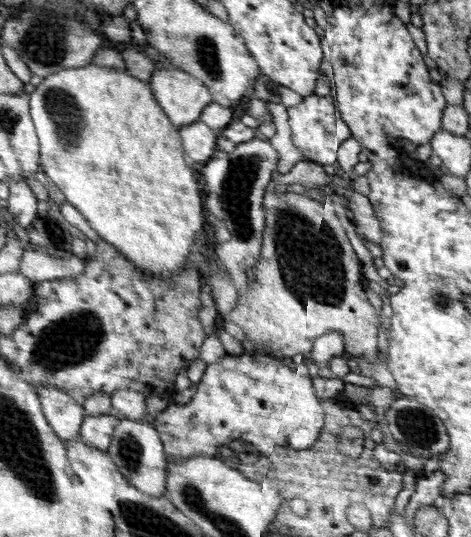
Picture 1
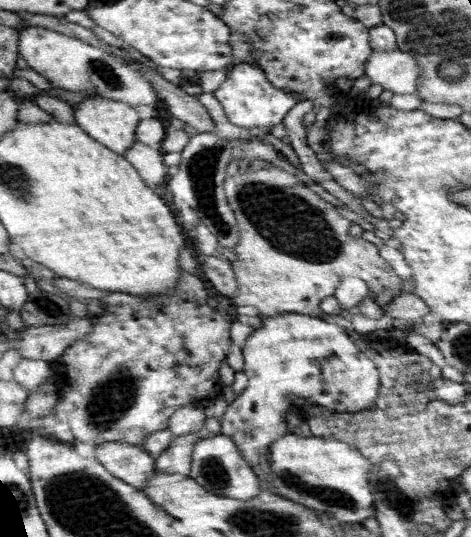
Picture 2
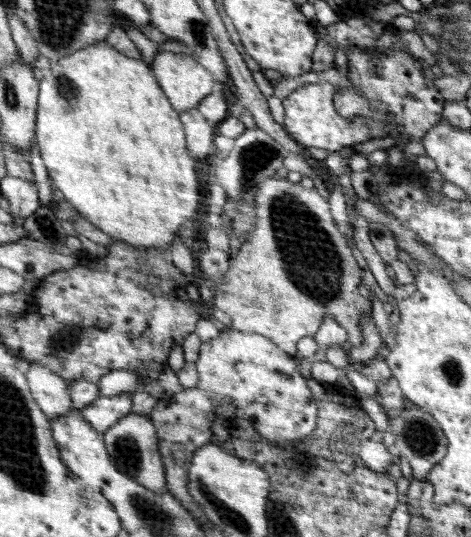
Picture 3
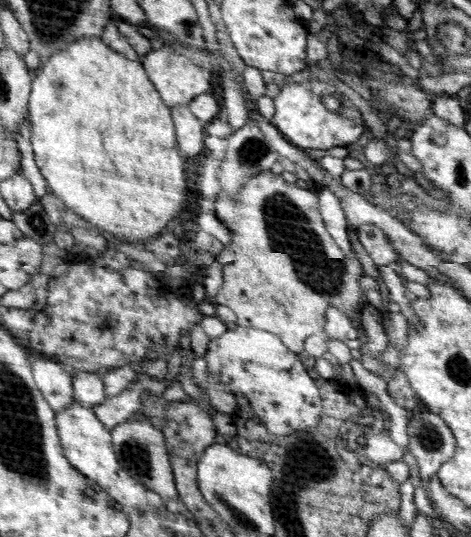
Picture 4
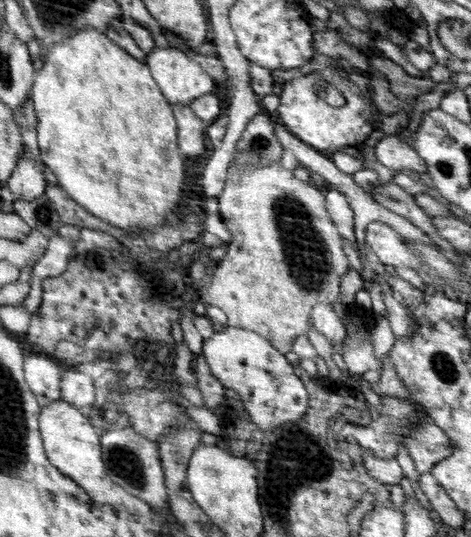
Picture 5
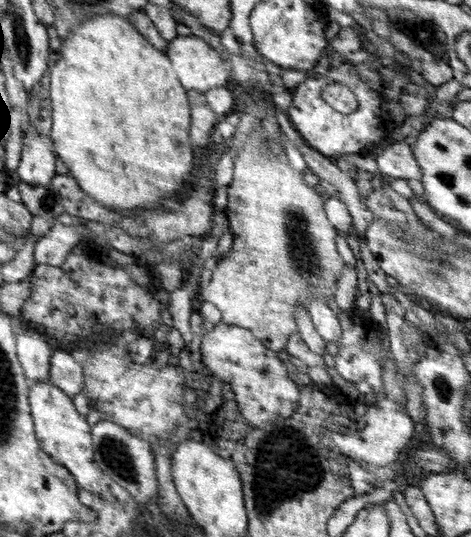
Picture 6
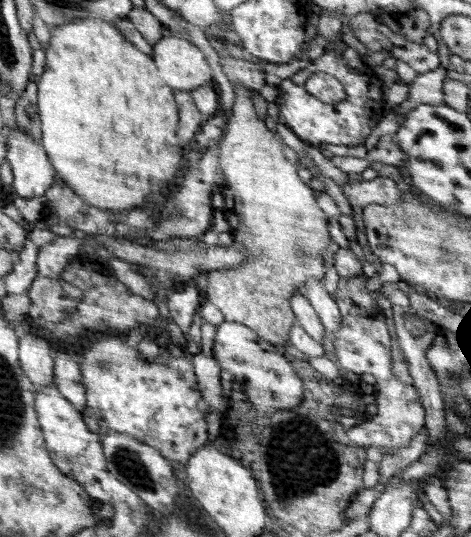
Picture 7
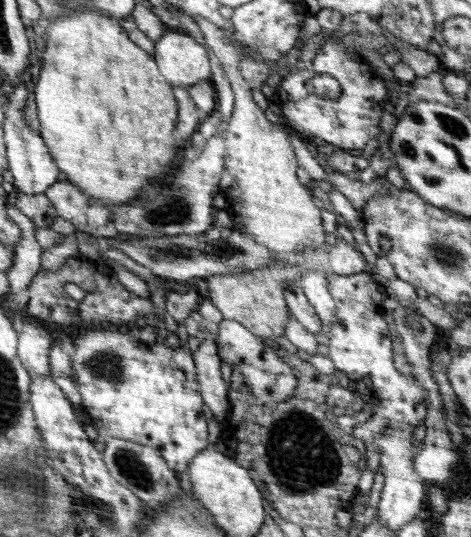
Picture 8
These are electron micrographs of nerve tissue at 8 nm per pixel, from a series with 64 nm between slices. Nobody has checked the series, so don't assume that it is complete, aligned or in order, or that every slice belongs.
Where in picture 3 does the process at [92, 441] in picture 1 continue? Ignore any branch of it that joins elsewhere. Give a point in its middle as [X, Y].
[106, 411]

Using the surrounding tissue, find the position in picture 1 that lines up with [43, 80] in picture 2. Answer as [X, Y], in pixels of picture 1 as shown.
[141, 28]

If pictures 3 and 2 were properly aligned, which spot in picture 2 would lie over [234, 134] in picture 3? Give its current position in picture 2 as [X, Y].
[177, 147]

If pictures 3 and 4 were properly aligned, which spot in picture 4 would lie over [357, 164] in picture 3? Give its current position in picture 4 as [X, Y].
[349, 165]

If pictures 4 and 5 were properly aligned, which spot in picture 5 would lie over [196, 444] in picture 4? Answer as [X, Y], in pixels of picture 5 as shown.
[187, 447]

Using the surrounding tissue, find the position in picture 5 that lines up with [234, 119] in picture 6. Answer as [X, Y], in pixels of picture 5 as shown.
[220, 123]

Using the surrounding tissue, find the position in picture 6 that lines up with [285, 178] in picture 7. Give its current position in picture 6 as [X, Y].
[291, 182]

